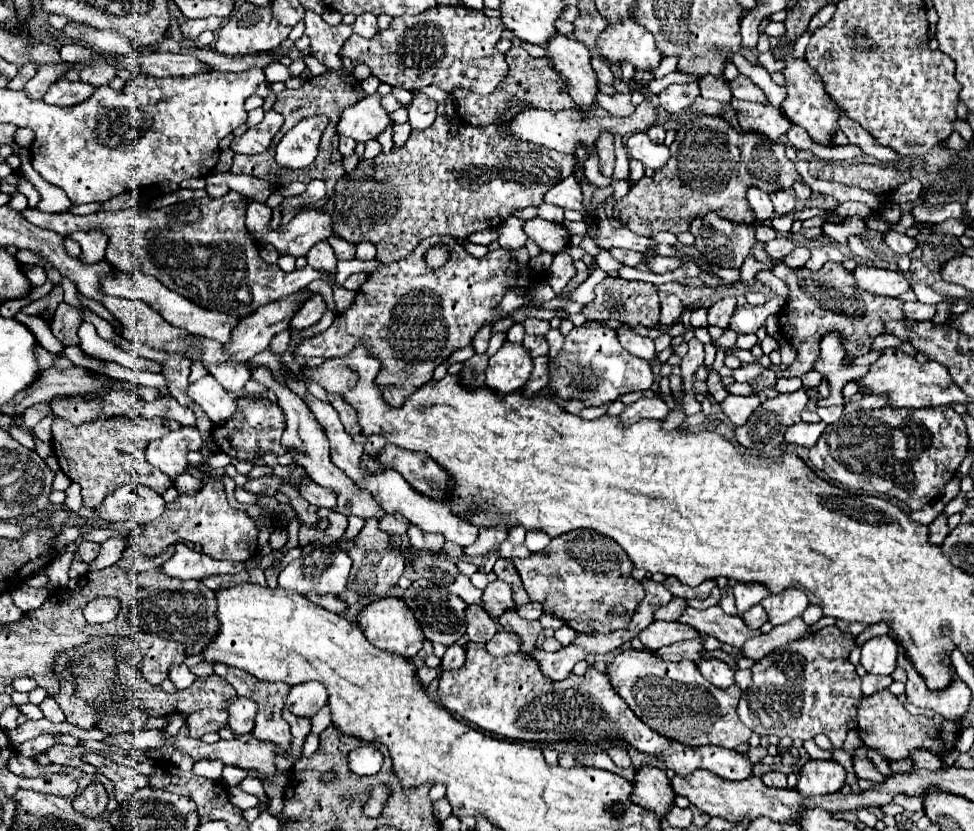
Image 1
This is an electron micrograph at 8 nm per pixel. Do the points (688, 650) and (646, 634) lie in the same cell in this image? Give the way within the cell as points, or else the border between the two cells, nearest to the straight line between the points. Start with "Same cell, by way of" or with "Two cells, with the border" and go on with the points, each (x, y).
Two cells, with the border (653, 652), (658, 651), (660, 648), (669, 646), (670, 644), (675, 644), (679, 641), (693, 640), (695, 637), (698, 637), (699, 635)

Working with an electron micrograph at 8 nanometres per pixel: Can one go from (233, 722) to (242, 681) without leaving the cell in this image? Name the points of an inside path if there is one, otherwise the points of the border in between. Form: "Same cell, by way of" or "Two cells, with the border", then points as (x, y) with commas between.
Two cells, with the border (237, 695), (249, 698), (257, 704), (257, 716), (255, 717), (255, 726), (252, 730), (252, 733)

